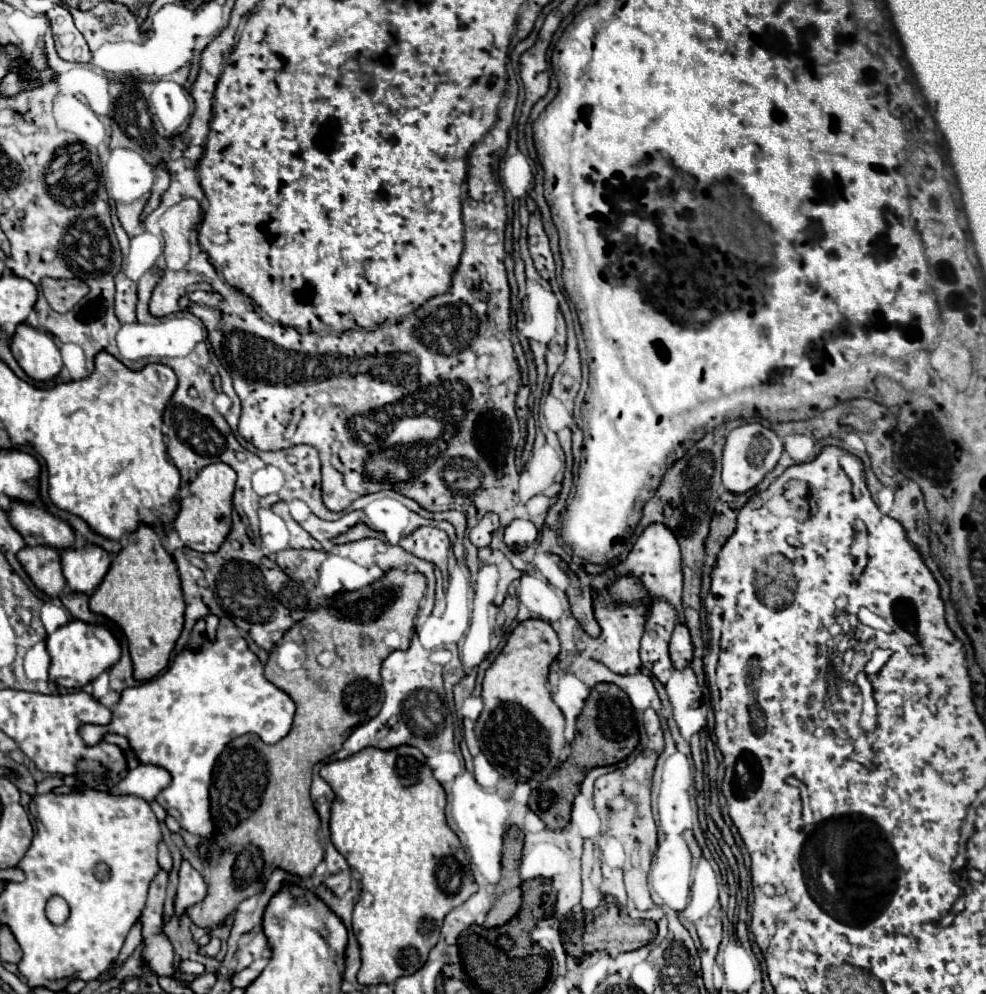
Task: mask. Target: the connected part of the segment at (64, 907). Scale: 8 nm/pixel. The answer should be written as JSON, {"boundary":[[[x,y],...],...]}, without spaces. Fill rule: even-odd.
{"boundary":[[[53,896],[47,902],[45,912],[47,912],[47,920],[51,924],[65,924],[67,918],[69,918],[69,904],[61,896]]]}

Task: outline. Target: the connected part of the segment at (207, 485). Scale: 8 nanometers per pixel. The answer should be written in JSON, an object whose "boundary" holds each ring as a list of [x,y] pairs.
{"boundary":[[[215,462],[205,466],[197,478],[189,484],[189,496],[179,500],[179,512],[175,516],[175,530],[187,548],[197,552],[215,552],[231,530],[233,512],[233,490],[235,490],[235,470],[225,462]]]}

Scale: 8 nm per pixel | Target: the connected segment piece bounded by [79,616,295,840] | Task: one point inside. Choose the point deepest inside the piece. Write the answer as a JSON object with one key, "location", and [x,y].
{"location":[181,720]}

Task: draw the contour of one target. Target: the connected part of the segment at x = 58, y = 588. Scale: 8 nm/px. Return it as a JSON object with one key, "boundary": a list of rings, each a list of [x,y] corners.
{"boundary":[[[25,546],[17,552],[17,558],[35,582],[35,586],[43,590],[47,596],[59,596],[65,590],[67,580],[61,572],[61,556],[57,548]]]}

